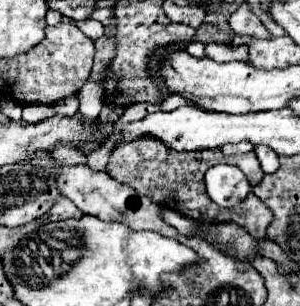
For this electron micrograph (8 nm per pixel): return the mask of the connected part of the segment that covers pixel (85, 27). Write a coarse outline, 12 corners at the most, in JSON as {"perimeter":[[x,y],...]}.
{"perimeter":[[93,19],[77,21],[77,25],[93,41],[103,37],[103,27]]}

